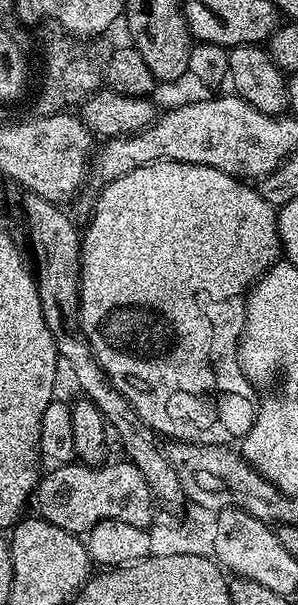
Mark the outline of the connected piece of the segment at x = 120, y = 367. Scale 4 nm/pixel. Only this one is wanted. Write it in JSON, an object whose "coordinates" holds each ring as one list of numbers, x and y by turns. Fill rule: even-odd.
{"coordinates":[[155,161,107,182,101,188,104,190,96,201,96,210,93,211,88,226,83,226,80,238,80,326,90,343,92,354,98,359,105,375,111,379,112,385,161,438,184,441,184,425,176,425,176,413,168,413,168,393,172,393,172,389,164,389,164,381,168,381,168,365,172,365,172,357,168,357,168,333,176,333,176,329,168,329,168,325,160,321,160,305,168,305,168,301,188,301,188,297,192,297,196,289,208,289,208,293,216,293,216,297,224,297,224,293,236,293,236,289,240,289,245,282,256,276,268,261,282,256,280,232,276,222,277,210,266,199,262,199,259,188,252,186,251,189,248,185,251,184,214,167,181,161]]}

